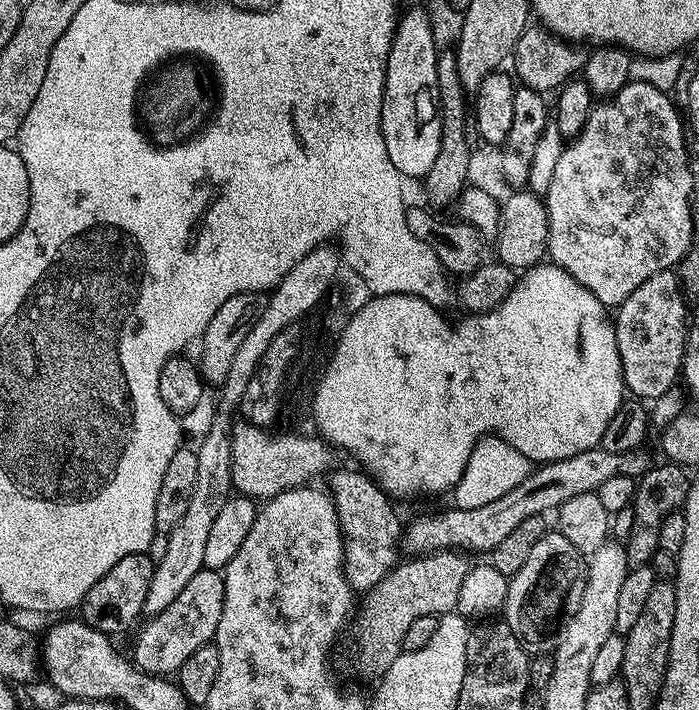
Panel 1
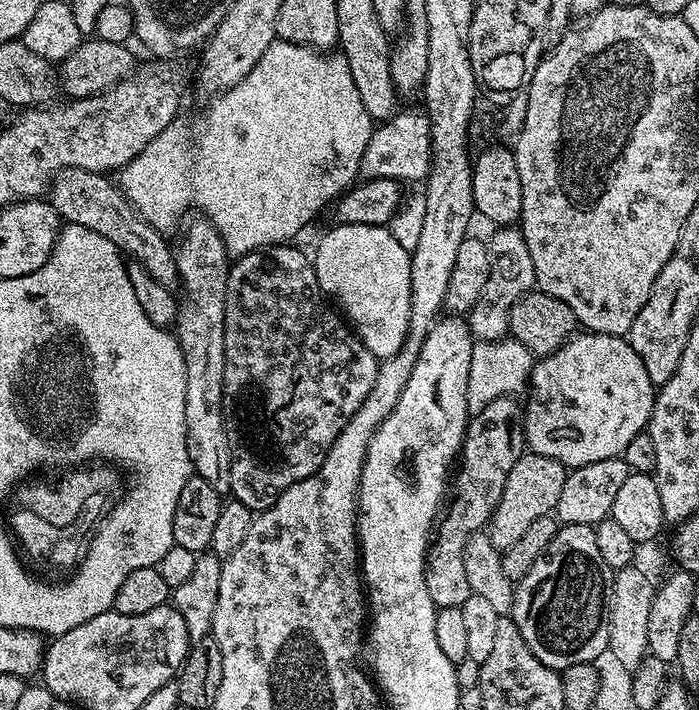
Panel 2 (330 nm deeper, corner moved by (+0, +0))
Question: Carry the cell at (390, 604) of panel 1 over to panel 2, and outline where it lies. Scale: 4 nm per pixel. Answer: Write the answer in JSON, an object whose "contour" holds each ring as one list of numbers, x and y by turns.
{"contour":[[526,450,514,462,514,470,510,470,510,478,506,478,506,490,502,490,502,498,498,506,492,511,492,519,488,521,486,529,494,546,503,554,523,532,543,516,555,513,558,497,562,495,562,486,566,486,569,469,562,462,554,458,546,458,546,454]]}

